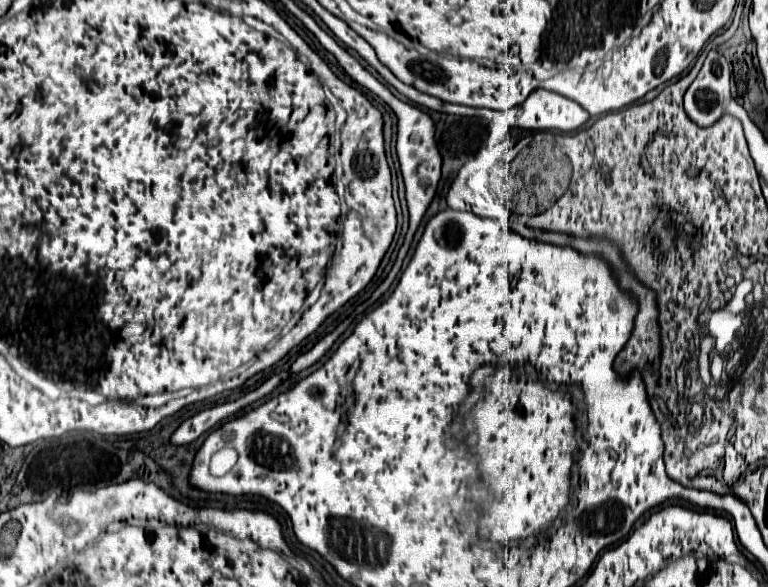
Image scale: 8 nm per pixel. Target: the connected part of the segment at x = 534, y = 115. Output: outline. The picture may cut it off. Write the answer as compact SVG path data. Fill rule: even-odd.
M535 90L517 106L515 122L527 130L575 130L589 120L589 114L573 100L551 90Z

